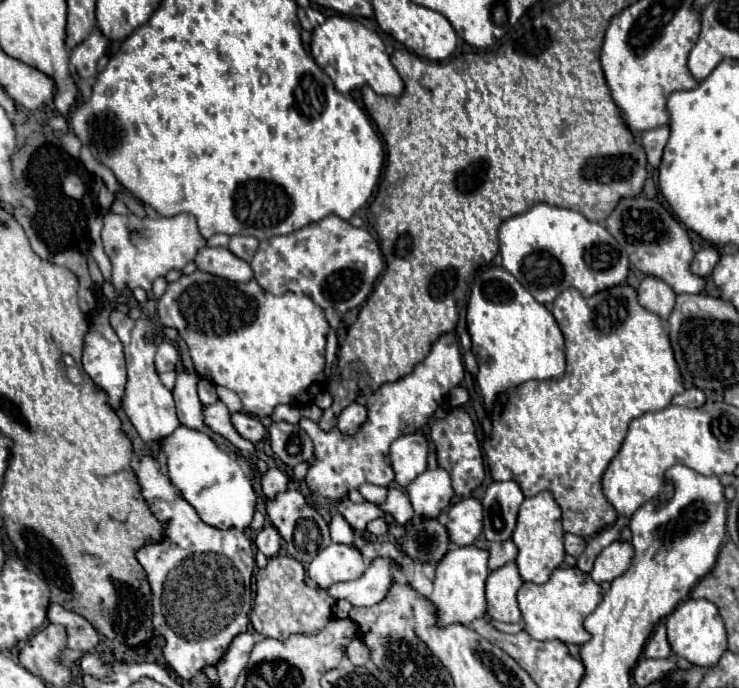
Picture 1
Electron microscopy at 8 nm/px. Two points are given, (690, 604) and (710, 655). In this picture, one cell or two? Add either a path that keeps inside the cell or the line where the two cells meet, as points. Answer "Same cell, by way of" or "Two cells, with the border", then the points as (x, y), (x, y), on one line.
Same cell, by way of (695, 613), (699, 634), (705, 651)

